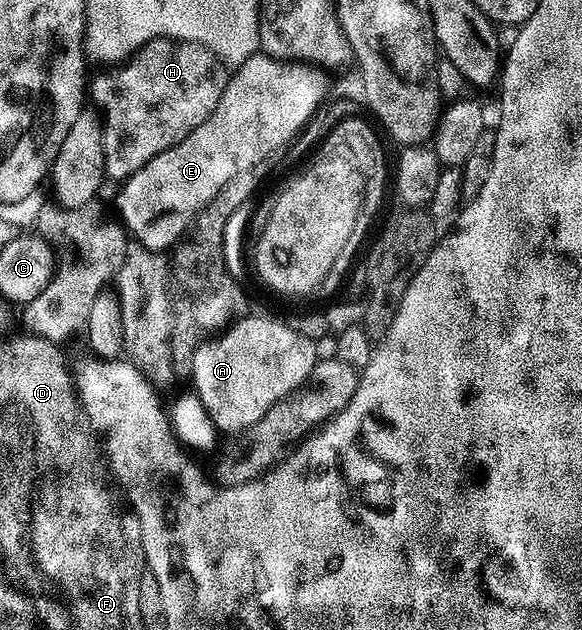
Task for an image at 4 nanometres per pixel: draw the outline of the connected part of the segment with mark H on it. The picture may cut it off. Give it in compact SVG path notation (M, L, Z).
M153 40L134 53L117 71L103 72L106 72L103 76L98 76L95 80L93 77L89 81L88 92L89 95L94 95L95 102L99 104L97 107L104 117L102 141L106 176L118 180L117 182L125 181L127 176L136 174L136 170L152 162L156 154L164 154L164 150L188 138L188 134L192 134L192 130L196 130L196 126L200 126L200 122L204 122L212 114L212 110L216 110L216 102L220 102L228 79L227 65L204 46L187 40Z

